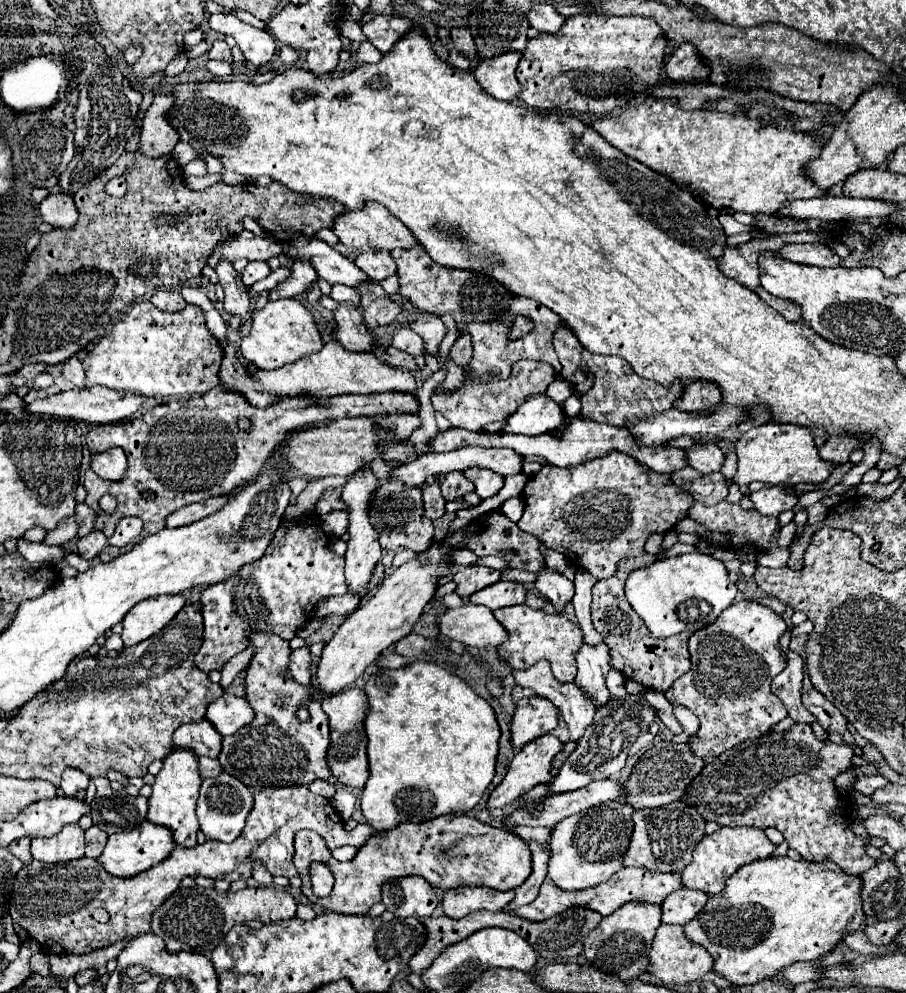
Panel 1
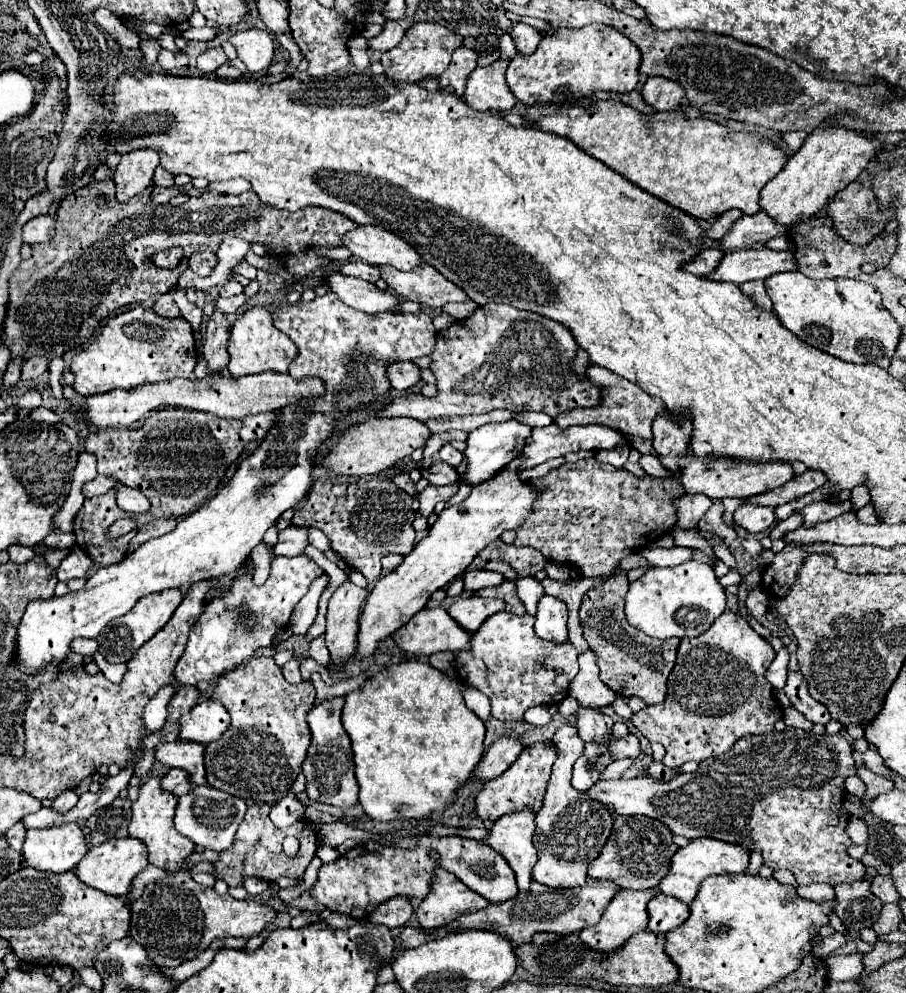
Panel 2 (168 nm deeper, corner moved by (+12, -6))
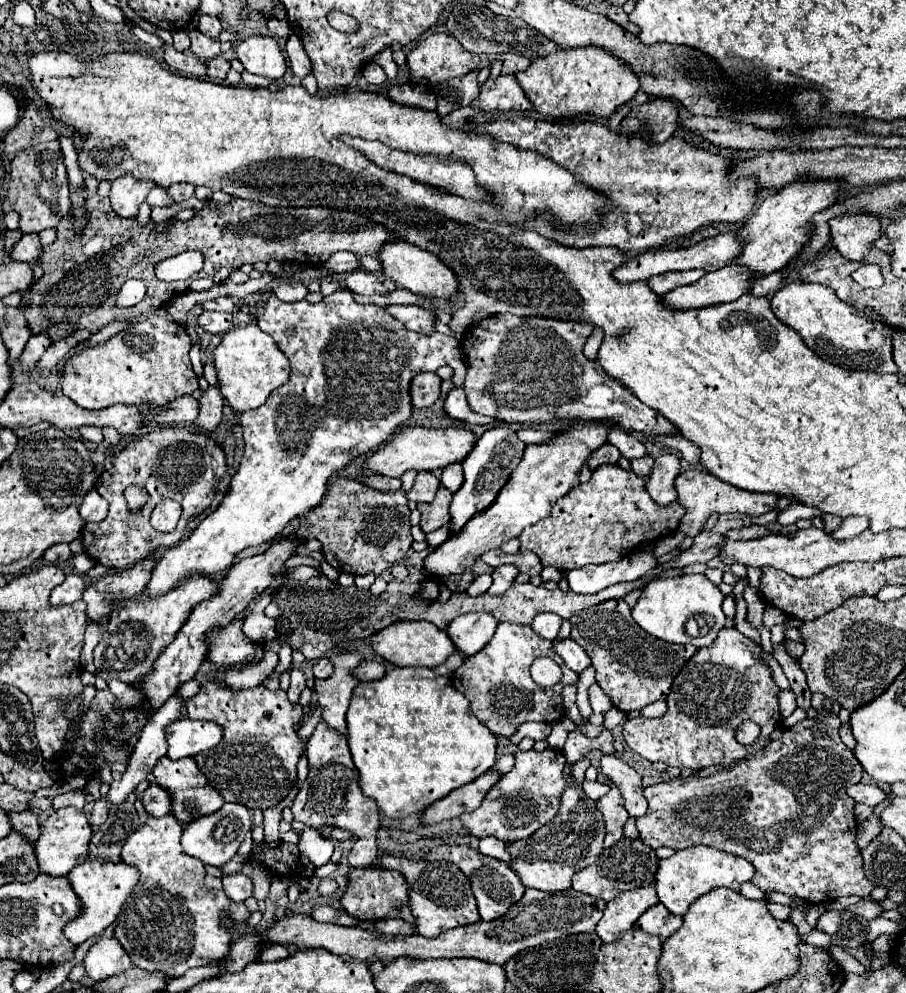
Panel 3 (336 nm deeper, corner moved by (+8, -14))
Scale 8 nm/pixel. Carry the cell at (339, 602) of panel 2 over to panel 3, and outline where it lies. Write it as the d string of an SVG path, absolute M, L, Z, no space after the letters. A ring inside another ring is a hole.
M344 652L344 654L336 654L330 658L334 662L334 674L326 680L316 680L316 694L320 694L320 710L322 710L322 720L336 732L344 734L346 736L346 710L348 710L348 704L350 704L350 698L352 698L352 692L358 684L358 680L352 676L352 670L360 664L362 656L358 652Z

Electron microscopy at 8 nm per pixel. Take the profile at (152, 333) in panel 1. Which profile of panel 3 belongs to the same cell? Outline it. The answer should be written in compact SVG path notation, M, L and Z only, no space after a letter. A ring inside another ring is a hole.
M152 316L102 344L74 354L64 366L62 394L84 410L102 410L114 404L168 406L172 398L192 394L198 388L188 352L190 338L184 326Z

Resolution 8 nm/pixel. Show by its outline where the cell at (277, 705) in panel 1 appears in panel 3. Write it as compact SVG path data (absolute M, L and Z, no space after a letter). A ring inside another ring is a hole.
M204 682L200 692L184 702L184 708L186 708L186 716L190 720L216 722L224 730L220 746L206 750L204 754L196 754L194 760L198 764L200 772L226 798L226 802L238 802L250 810L254 810L254 808L266 810L288 796L288 792L292 790L292 784L296 782L296 764L300 760L300 752L304 750L306 742L292 728L298 720L302 720L304 710L300 704L290 704L284 690L270 692L260 684L250 690L234 692L226 686L220 686L214 682Z

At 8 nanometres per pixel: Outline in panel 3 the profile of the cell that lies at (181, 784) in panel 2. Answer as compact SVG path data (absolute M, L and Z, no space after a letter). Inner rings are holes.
M150 784L142 794L142 806L148 812L148 816L154 816L154 818L168 814L170 802L172 802L170 794L164 788L160 788L158 784Z

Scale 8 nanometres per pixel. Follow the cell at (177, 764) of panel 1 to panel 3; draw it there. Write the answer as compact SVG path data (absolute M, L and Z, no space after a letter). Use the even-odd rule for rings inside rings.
M166 814L164 818L148 818L148 822L126 840L120 860L136 866L140 880L122 906L114 926L114 936L134 966L170 976L182 976L188 968L206 966L228 954L236 926L232 930L222 928L220 910L228 908L238 926L242 926L250 914L244 904L232 904L222 890L204 886L204 864L182 850L180 836L182 826L172 814Z

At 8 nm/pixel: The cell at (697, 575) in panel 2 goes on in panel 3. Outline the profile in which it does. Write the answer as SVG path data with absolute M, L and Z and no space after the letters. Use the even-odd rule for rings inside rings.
M682 574L676 578L656 578L642 588L642 594L632 608L632 618L636 624L646 630L648 634L672 642L672 644L694 644L694 646L708 646L714 642L716 634L724 628L726 616L722 612L722 594L716 584L712 584L704 574ZM694 618L698 622L700 634L694 638L690 636L684 626Z

